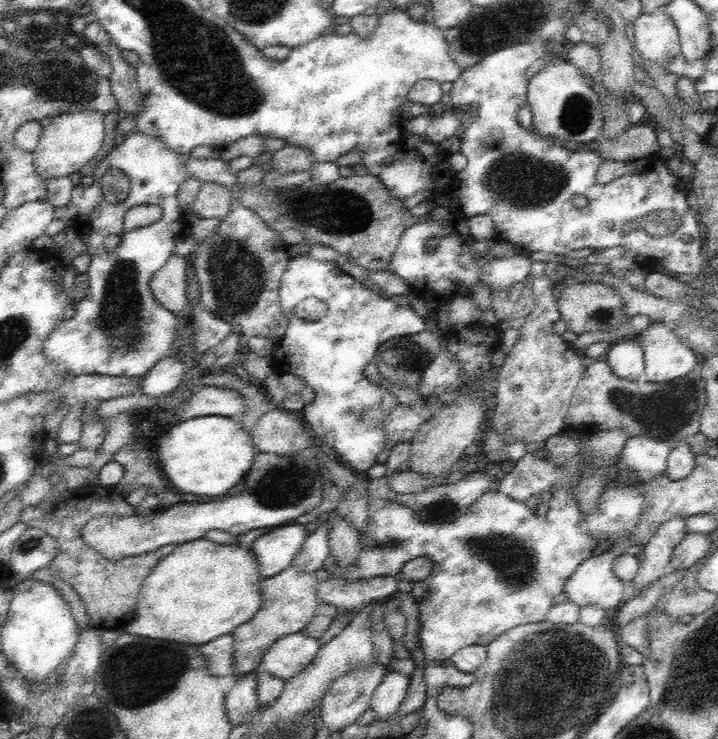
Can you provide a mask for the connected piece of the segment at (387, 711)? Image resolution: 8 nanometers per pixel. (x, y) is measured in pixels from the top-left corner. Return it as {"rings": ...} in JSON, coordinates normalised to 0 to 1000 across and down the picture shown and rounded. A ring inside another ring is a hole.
{"rings":[[[540,907],[524,928],[517,942],[518,961],[524,965],[522,976],[540,976],[565,945],[571,915],[553,907]]]}

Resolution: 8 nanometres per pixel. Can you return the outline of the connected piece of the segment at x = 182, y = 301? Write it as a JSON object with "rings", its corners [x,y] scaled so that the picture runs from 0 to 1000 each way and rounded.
{"rings":[[[241,342],[231,357],[214,369],[208,383],[212,399],[223,414],[249,429],[253,419],[262,422],[262,417],[256,417],[262,414],[256,348]]]}

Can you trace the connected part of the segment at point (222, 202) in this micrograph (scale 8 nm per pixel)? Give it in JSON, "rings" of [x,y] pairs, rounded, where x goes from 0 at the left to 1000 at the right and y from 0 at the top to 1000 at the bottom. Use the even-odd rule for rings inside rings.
{"rings":[[[302,246],[281,248],[265,286],[279,295],[312,295],[323,279],[323,258]]]}

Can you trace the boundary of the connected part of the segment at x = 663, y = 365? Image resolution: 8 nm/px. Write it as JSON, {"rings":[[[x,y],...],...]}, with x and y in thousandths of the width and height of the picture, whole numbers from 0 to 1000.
{"rings":[[[905,434],[903,442],[883,457],[896,471],[898,506],[903,517],[930,517],[964,505],[976,491],[925,434]]]}

